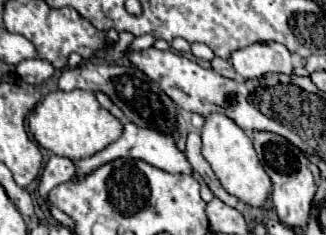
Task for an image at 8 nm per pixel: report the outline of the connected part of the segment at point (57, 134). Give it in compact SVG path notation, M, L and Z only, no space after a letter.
M54 90L50 92L28 116L28 128L36 142L50 150L52 154L66 156L70 160L90 158L92 154L104 150L108 144L116 142L122 132L124 124L112 116L106 108L100 106L94 92L86 90Z

